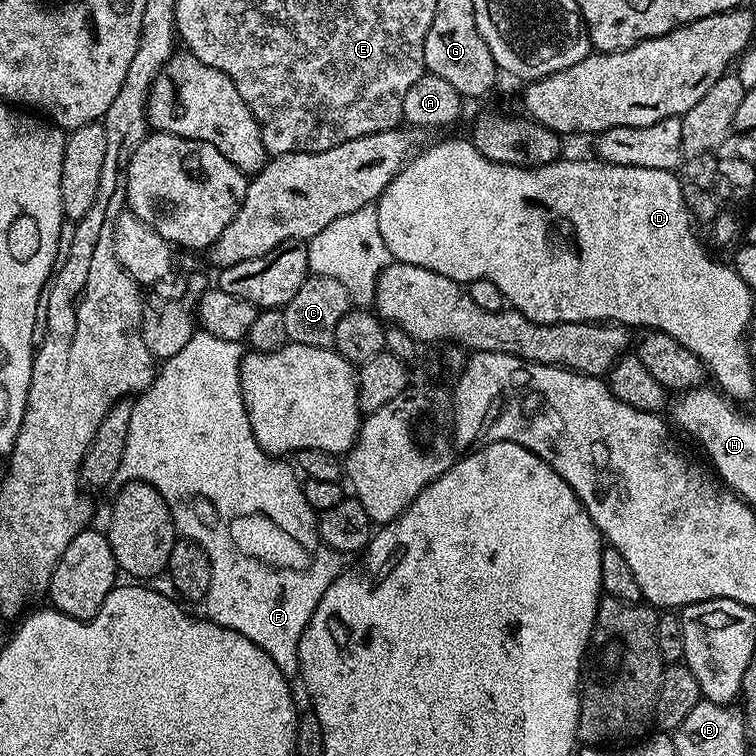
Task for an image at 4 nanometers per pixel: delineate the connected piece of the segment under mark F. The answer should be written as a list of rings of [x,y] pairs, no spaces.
[[[203,330],[193,331],[190,342],[174,354],[174,358],[163,361],[159,365],[155,380],[144,392],[135,397],[130,414],[130,430],[126,434],[126,450],[122,450],[122,462],[116,471],[116,480],[121,485],[139,482],[149,484],[166,502],[166,506],[172,515],[172,521],[176,523],[177,533],[185,540],[193,540],[195,544],[200,544],[202,550],[210,558],[210,590],[202,601],[207,619],[213,620],[218,626],[234,630],[242,634],[258,645],[282,670],[285,676],[292,678],[300,671],[298,662],[298,642],[318,606],[322,602],[322,594],[333,582],[344,573],[346,567],[346,556],[343,552],[336,552],[333,548],[328,548],[320,540],[320,534],[316,530],[317,513],[306,502],[304,485],[297,469],[284,458],[271,456],[268,452],[258,446],[254,438],[254,430],[250,430],[250,418],[246,414],[246,406],[242,398],[242,386],[240,385],[240,362],[246,355],[246,348],[241,341],[227,340],[226,338],[214,338],[214,334]]]

